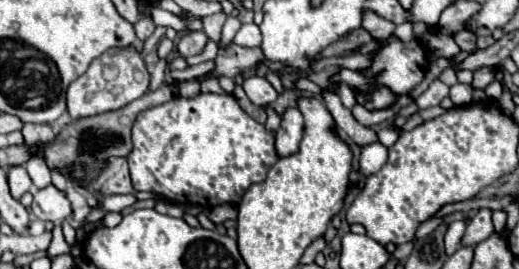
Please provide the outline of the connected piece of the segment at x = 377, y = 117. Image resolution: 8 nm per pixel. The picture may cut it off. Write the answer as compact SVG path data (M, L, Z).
M399 95L397 101L395 101L389 109L383 109L383 111L367 111L363 105L355 105L355 107L353 107L353 117L355 117L361 125L365 125L365 127L373 127L373 125L383 123L383 121L387 121L387 119L393 119L395 113L397 113L401 107L409 105L409 103L411 103L411 99L409 99L407 95Z

